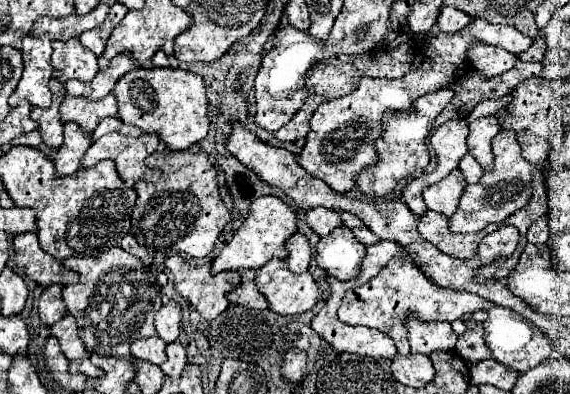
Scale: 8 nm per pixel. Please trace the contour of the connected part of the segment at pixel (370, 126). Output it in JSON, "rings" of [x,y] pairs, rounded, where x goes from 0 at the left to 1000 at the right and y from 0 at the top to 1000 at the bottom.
{"rings":[[[833,48],[816,79],[802,89],[770,84],[756,109],[728,119],[721,180],[704,201],[633,201],[630,221],[595,251],[581,251],[563,261],[546,297],[546,332],[539,343],[535,373],[521,398],[525,419],[549,449],[570,459],[588,490],[609,490],[623,470],[623,449],[637,424],[661,414],[658,353],[668,343],[668,292],[679,282],[714,282],[718,266],[739,241],[781,221],[781,211],[795,206],[802,190],[819,180],[823,150],[816,129],[823,109],[847,104],[858,114],[882,119],[886,129],[911,140],[914,129],[932,119],[932,99],[914,89],[904,69],[893,63],[865,63],[858,53]]]}

